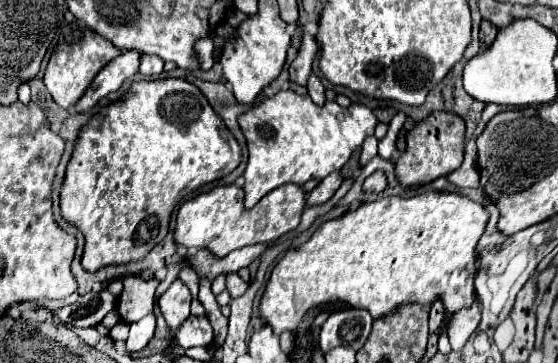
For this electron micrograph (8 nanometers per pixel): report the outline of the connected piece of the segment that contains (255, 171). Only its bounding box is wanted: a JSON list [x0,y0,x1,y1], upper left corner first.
[238,90,376,208]

